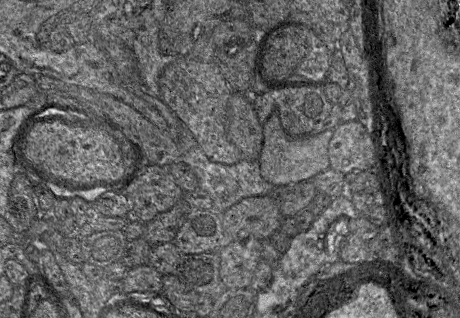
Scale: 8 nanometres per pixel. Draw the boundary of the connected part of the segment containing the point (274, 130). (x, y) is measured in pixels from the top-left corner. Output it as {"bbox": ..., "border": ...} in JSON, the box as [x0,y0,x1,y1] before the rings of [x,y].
{"bbox":[257,112,332,186],"border":[[[273,112],[262,126],[263,144],[257,160],[262,178],[274,186],[284,186],[312,179],[329,169],[328,145],[332,130],[295,138],[284,131],[278,114]]]}

